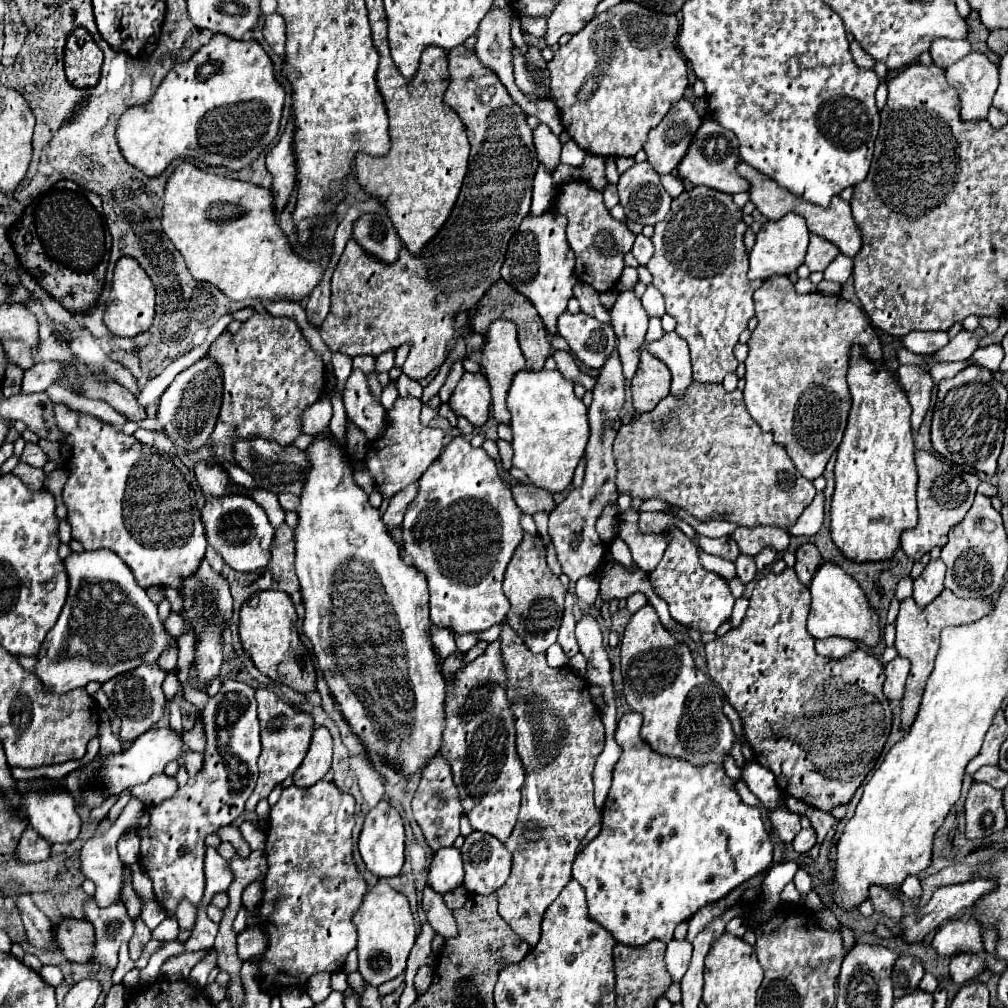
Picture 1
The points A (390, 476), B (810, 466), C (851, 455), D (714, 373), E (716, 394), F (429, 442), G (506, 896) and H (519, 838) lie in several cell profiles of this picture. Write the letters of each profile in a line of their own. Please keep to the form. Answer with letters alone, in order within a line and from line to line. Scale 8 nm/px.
A F
B
C
D
E
G H

